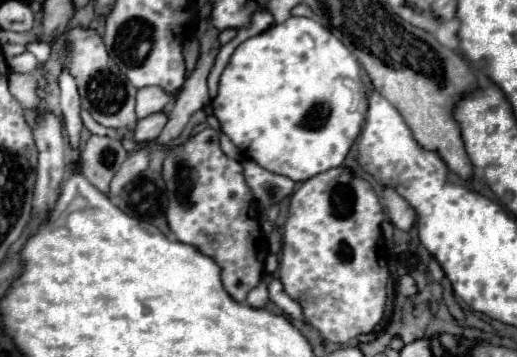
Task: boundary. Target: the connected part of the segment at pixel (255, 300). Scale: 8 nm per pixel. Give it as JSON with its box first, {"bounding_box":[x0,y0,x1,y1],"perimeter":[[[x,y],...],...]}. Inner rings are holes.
{"bounding_box":[246,273,270,307],"perimeter":[[[264,273],[260,283],[246,297],[246,303],[250,307],[264,307],[266,305],[266,301],[268,301],[268,283],[270,283],[270,275]]]}

